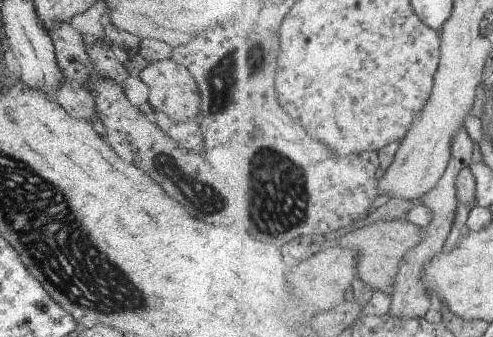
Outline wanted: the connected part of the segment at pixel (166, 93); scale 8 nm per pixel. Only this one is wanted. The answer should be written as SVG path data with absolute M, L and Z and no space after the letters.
M169 58L149 61L139 71L138 77L149 90L148 104L153 110L163 112L169 120L187 122L199 114L199 91L192 74L184 66L179 66Z

